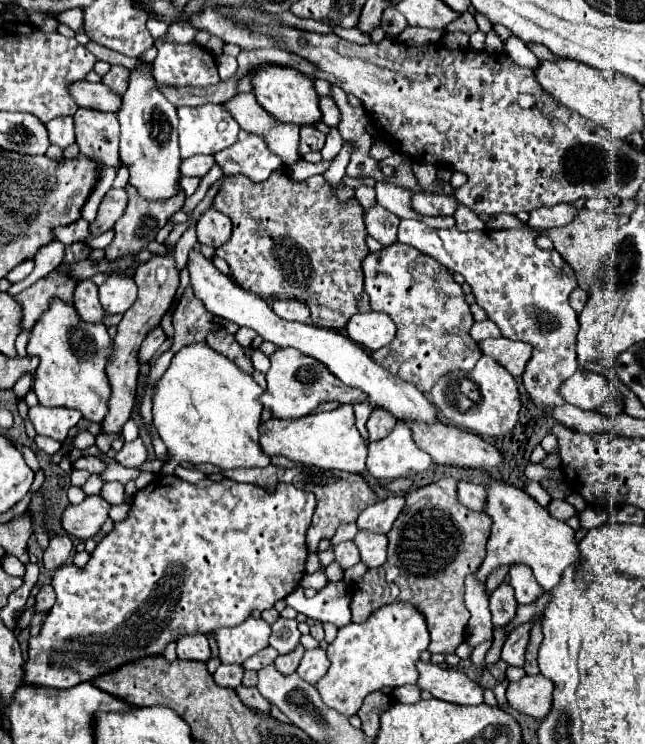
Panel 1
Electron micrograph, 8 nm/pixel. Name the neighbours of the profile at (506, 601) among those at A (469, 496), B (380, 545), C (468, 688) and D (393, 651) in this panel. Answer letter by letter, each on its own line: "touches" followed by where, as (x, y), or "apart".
A: apart
B: apart
C: apart
D: apart

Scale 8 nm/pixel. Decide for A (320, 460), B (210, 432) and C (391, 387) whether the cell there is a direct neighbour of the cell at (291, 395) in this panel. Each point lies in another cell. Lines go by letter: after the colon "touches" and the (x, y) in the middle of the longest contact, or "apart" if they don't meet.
A: touches (291, 418)
B: touches (260, 399)
C: touches (329, 371)

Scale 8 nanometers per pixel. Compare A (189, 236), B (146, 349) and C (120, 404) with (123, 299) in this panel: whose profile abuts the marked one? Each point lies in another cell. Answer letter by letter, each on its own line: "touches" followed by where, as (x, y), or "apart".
A: apart
B: apart
C: touches (136, 295)

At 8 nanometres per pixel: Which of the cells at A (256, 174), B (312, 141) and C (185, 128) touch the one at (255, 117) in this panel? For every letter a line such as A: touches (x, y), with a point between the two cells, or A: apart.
A: touches (266, 144)
B: touches (298, 143)
C: touches (231, 116)

